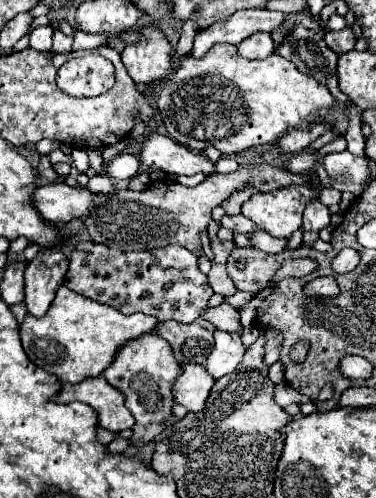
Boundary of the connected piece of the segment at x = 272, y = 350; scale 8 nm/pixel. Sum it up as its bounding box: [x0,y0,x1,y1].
[264,330,282,366]

